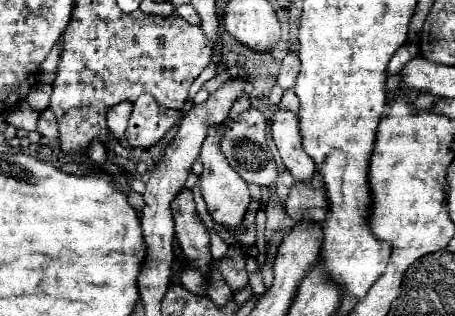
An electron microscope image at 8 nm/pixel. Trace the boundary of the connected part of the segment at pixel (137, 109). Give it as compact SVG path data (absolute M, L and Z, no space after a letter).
M142 94L134 102L134 110L126 128L126 140L132 148L150 148L154 146L176 122L180 112L158 106L156 100L148 94Z

